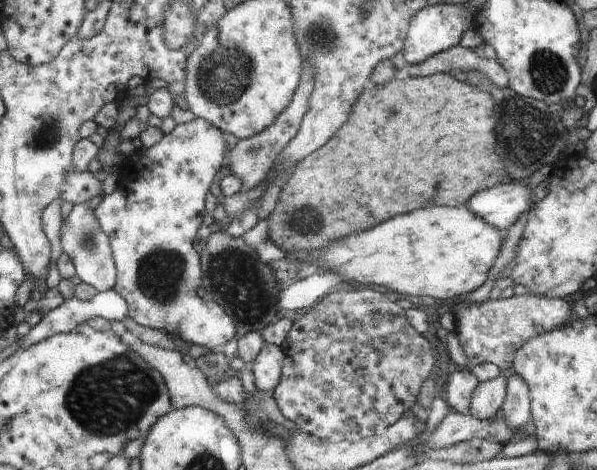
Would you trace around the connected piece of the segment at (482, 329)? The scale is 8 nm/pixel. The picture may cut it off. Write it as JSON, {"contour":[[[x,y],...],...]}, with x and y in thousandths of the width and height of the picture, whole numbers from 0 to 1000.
{"contour":[[[883,623],[873,632],[816,638],[797,647],[781,645],[762,653],[764,713],[774,743],[796,779],[821,770],[839,787],[859,779],[861,755],[874,734],[910,709],[925,706],[951,683],[958,649],[951,636],[938,632],[901,632]]]}

